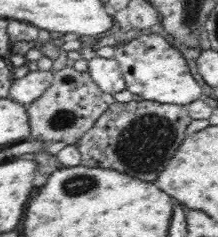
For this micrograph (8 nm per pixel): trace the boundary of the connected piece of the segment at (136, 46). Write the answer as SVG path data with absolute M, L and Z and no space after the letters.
M159 34L141 35L114 45L114 59L123 73L126 89L145 100L187 106L201 96L201 87L191 75L183 53Z

